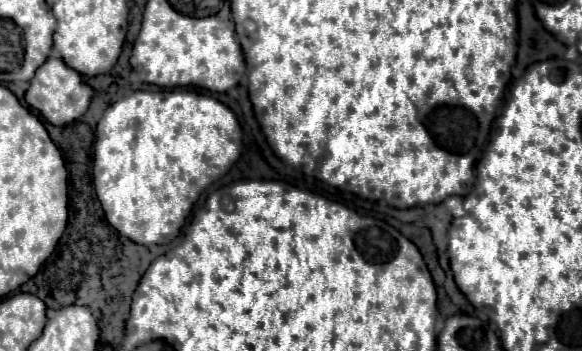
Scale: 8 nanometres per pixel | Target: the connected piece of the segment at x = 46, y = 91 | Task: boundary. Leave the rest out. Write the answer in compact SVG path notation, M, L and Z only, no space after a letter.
M51 56L41 66L41 70L37 70L35 78L31 80L29 90L25 92L25 100L29 106L39 110L47 122L51 122L55 126L65 126L65 124L71 124L73 120L81 118L87 112L93 94L95 94L95 90L83 80L83 76L77 70L69 68L59 56Z

